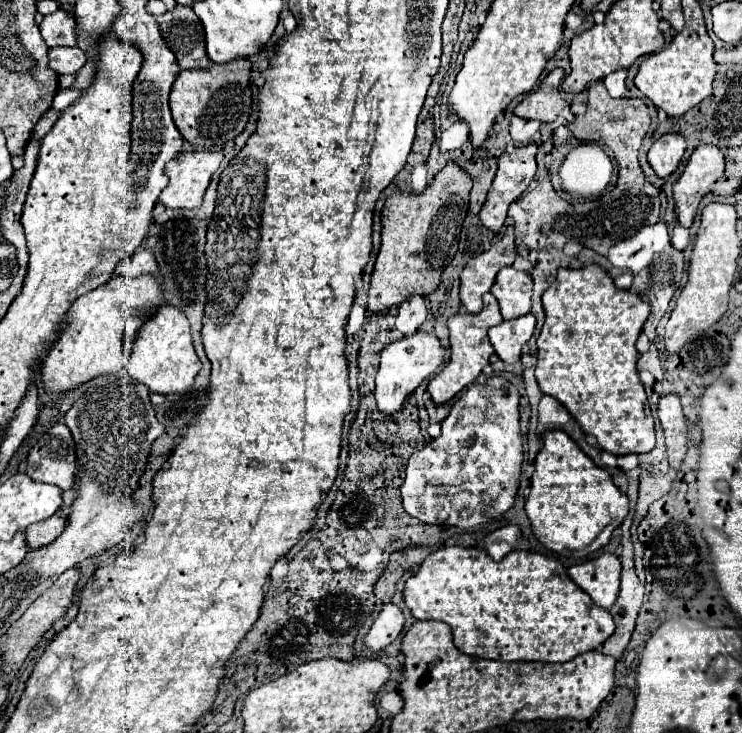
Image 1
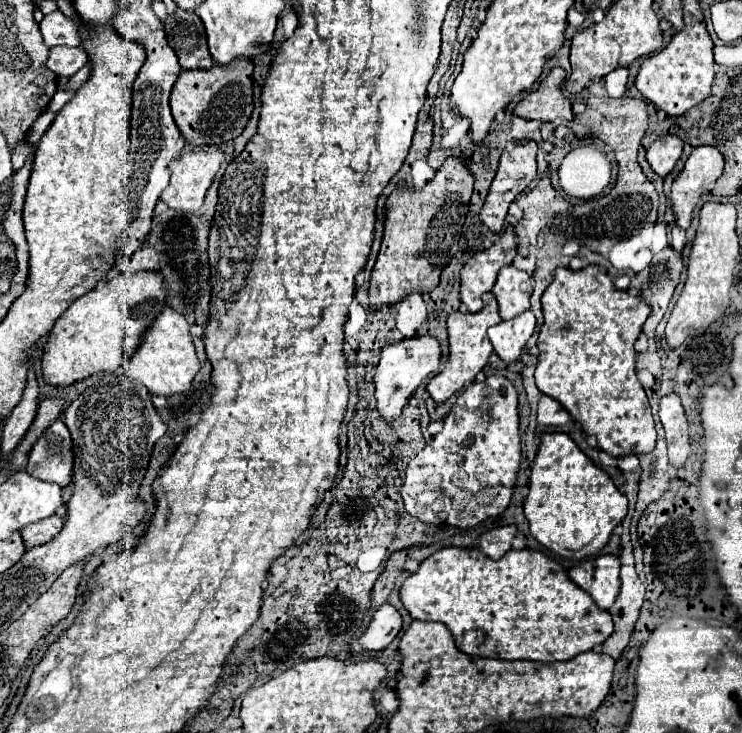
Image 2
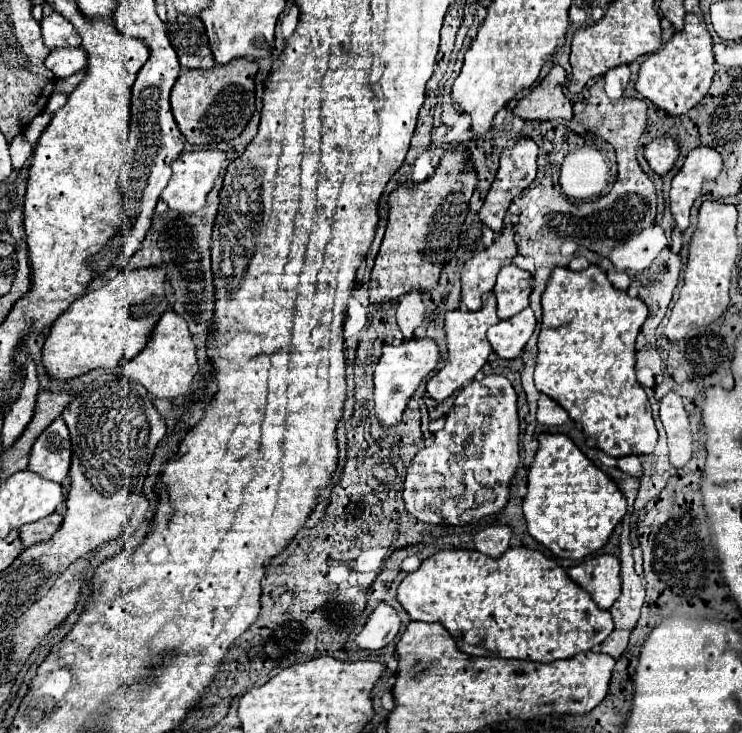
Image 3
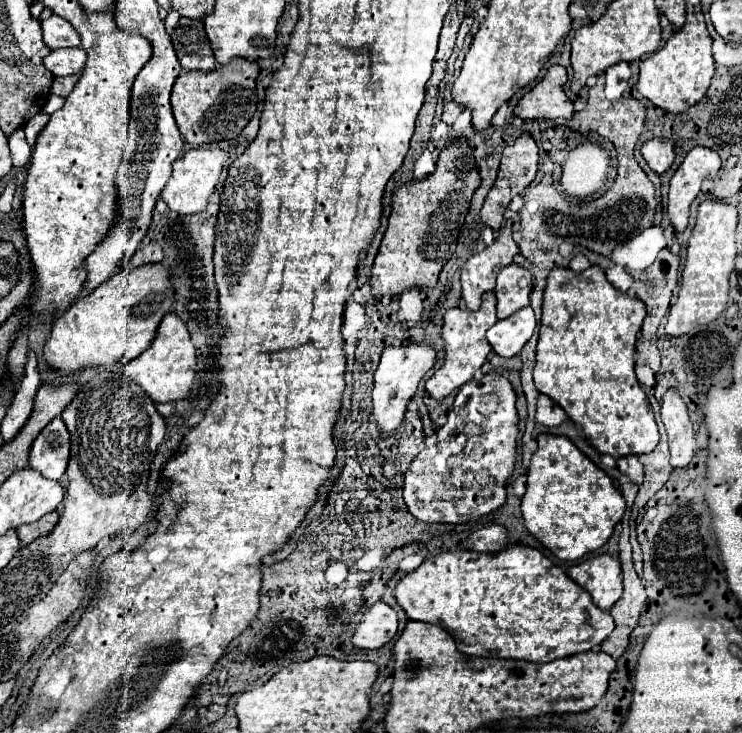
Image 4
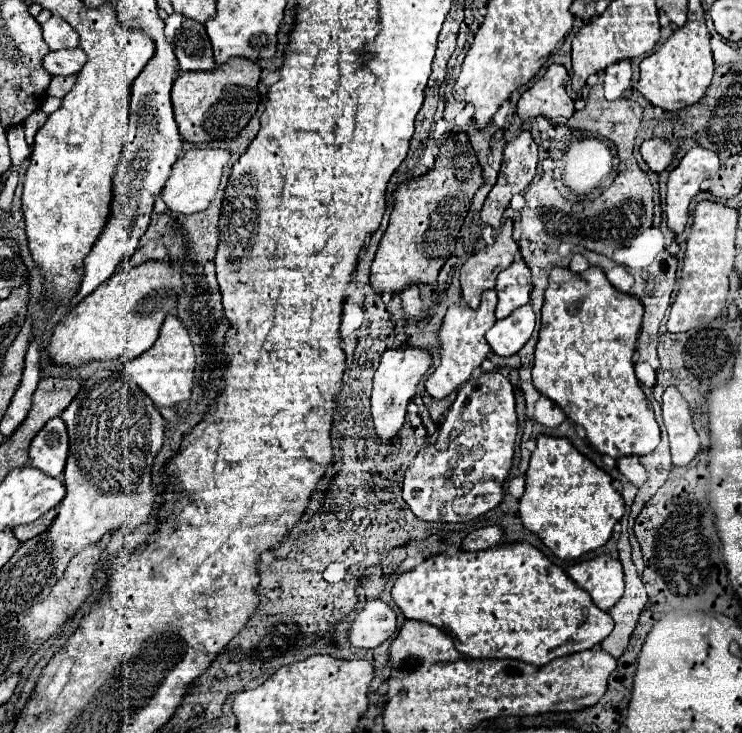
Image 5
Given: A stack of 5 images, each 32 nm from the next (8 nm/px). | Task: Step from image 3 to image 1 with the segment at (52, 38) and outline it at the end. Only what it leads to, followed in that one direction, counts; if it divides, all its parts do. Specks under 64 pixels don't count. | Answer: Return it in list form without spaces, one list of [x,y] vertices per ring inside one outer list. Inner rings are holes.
[[[58,10],[50,16],[44,16],[40,24],[40,34],[50,48],[52,46],[76,46],[74,14],[66,10]]]

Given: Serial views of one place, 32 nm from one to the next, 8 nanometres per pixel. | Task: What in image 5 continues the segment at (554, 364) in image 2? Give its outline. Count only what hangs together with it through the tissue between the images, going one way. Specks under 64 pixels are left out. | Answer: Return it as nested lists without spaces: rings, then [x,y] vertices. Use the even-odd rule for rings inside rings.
[[[552,268],[550,276],[548,276],[548,288],[544,292],[544,306],[542,306],[542,326],[540,326],[540,338],[538,338],[538,346],[536,346],[536,360],[534,360],[534,368],[532,368],[532,380],[534,380],[534,386],[540,394],[544,394],[546,398],[550,398],[552,402],[556,402],[564,412],[566,416],[582,426],[586,430],[586,436],[590,440],[590,444],[600,452],[600,454],[608,454],[612,458],[620,458],[620,456],[630,456],[630,454],[636,454],[636,456],[642,456],[642,454],[650,454],[658,442],[660,442],[660,428],[656,424],[656,418],[654,418],[654,412],[650,408],[650,402],[646,398],[646,394],[642,392],[642,388],[638,386],[638,378],[634,376],[634,362],[632,362],[632,356],[634,356],[634,350],[636,350],[636,336],[640,332],[640,324],[642,324],[642,316],[644,316],[644,306],[642,302],[636,298],[636,296],[630,296],[630,294],[624,294],[624,292],[618,292],[608,280],[606,280],[606,274],[602,272],[602,268],[588,268],[584,274],[572,274],[568,268]]]

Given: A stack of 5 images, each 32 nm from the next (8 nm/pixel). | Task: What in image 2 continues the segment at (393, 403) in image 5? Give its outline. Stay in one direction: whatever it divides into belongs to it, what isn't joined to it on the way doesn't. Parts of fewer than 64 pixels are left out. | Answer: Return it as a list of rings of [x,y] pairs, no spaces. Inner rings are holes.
[[[428,334],[404,338],[396,344],[388,344],[382,348],[382,358],[376,368],[374,384],[376,384],[378,412],[386,422],[392,422],[400,416],[404,404],[414,394],[414,390],[422,384],[422,380],[428,378],[432,372],[438,372],[440,360],[442,360],[440,344],[434,336],[428,336]]]

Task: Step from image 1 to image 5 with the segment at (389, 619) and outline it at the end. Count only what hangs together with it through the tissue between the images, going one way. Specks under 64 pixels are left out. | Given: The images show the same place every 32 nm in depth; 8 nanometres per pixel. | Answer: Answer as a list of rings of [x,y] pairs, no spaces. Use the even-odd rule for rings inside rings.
[[[382,600],[364,602],[350,628],[350,644],[356,648],[376,648],[396,632],[396,614]]]

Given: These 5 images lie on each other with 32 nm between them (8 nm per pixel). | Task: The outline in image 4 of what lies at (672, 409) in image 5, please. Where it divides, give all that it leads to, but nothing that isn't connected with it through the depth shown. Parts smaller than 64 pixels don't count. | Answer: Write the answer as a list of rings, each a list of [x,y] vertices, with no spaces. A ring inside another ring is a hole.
[[[668,390],[660,406],[660,416],[666,426],[670,444],[670,462],[674,468],[684,468],[698,448],[686,404],[676,390]]]

